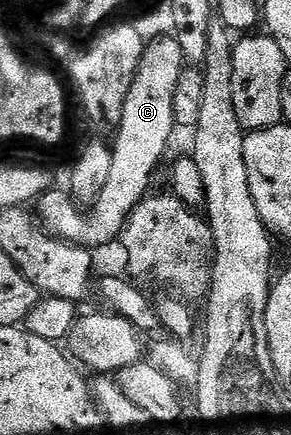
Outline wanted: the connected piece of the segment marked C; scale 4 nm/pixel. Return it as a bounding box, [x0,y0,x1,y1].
[38,37,184,249]

